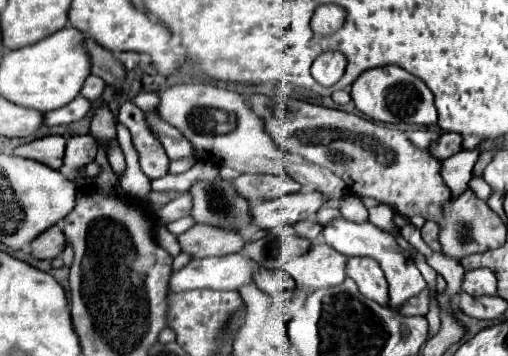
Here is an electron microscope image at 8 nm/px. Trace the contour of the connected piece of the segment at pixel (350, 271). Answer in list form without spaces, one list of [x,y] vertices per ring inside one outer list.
[[[368,256],[348,258],[346,274],[358,284],[360,292],[366,298],[376,300],[382,306],[388,306],[388,284],[386,284],[384,272],[376,260],[372,260]]]

